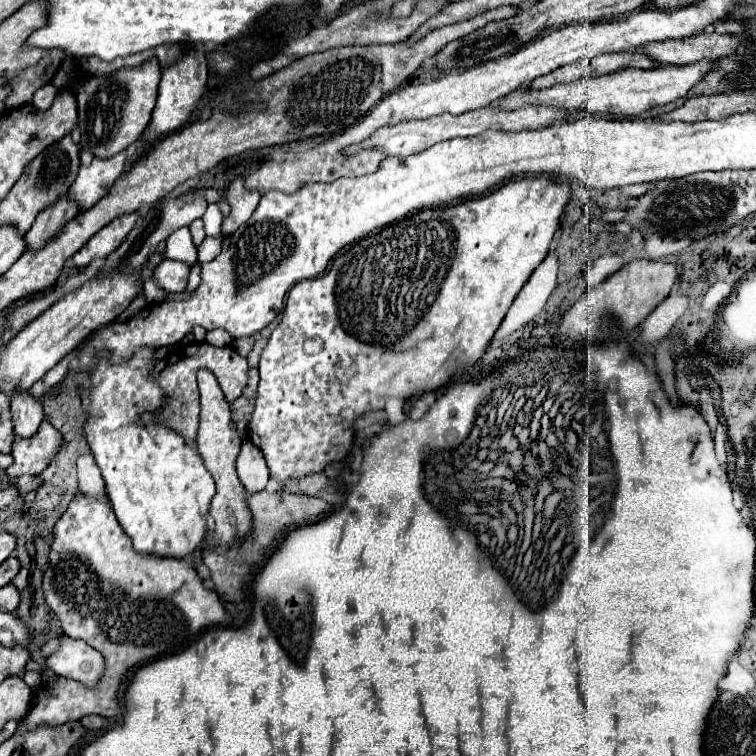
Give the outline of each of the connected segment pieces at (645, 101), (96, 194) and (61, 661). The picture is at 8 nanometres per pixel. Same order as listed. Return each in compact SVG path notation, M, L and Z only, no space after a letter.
M699 62L699 64L691 64L691 66L663 64L655 70L627 68L627 70L617 70L617 72L603 74L603 76L585 76L575 82L555 84L553 88L543 88L543 90L517 88L499 104L499 108L501 110L517 110L527 104L545 104L545 106L565 108L565 110L589 110L595 114L639 116L653 106L663 106L663 104L675 102L679 98L685 98L687 92L703 78L703 74L713 68L715 68L715 64L711 64L711 62Z
M119 152L117 156L111 158L93 158L89 166L83 166L79 170L77 180L69 188L69 196L79 202L81 210L91 208L97 200L107 194L115 182L123 174L123 164L125 164L125 152Z
M61 634L61 644L47 658L47 666L55 674L93 686L103 674L103 656L83 640Z

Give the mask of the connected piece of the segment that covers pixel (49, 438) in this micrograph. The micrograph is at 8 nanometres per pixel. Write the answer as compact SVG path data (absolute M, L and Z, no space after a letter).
M43 420L35 436L13 442L11 450L13 464L5 470L7 476L9 478L19 478L23 474L39 476L55 458L59 446L61 446L61 434L47 420Z

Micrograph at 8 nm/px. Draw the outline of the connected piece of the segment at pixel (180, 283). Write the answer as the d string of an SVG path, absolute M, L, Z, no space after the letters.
M163 260L157 268L155 268L155 280L167 290L167 292L183 292L187 286L187 278L189 278L189 264L185 262L177 262L177 260Z

